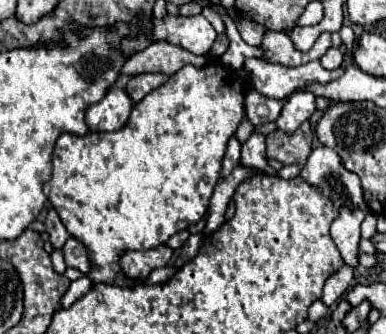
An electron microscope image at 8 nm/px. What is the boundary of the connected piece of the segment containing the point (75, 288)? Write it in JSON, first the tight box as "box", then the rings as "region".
{"box":[61,275,91,309],"region":[[[83,275],[81,279],[77,281],[71,281],[67,293],[61,297],[61,309],[69,309],[77,299],[81,299],[89,289],[91,289],[91,279],[87,275]]]}

